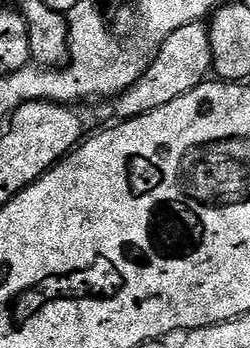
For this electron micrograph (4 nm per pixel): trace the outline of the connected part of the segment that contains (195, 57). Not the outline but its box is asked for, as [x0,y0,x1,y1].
[97,22,214,122]

